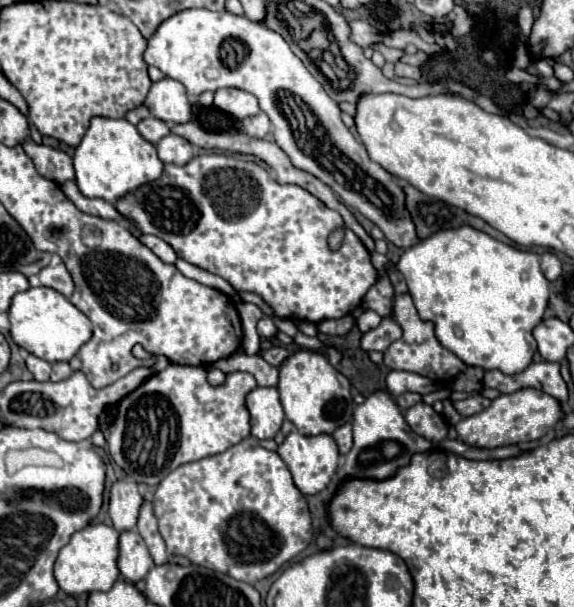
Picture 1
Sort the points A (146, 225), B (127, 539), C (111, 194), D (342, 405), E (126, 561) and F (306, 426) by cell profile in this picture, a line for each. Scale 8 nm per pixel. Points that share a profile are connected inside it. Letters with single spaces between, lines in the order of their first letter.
A
B E
C
D F

